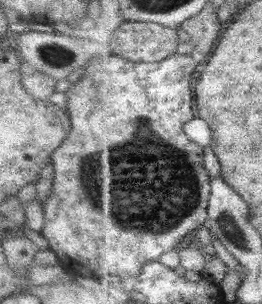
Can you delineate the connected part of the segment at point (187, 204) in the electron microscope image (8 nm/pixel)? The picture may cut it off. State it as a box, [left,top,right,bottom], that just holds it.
[40,53,211,283]

